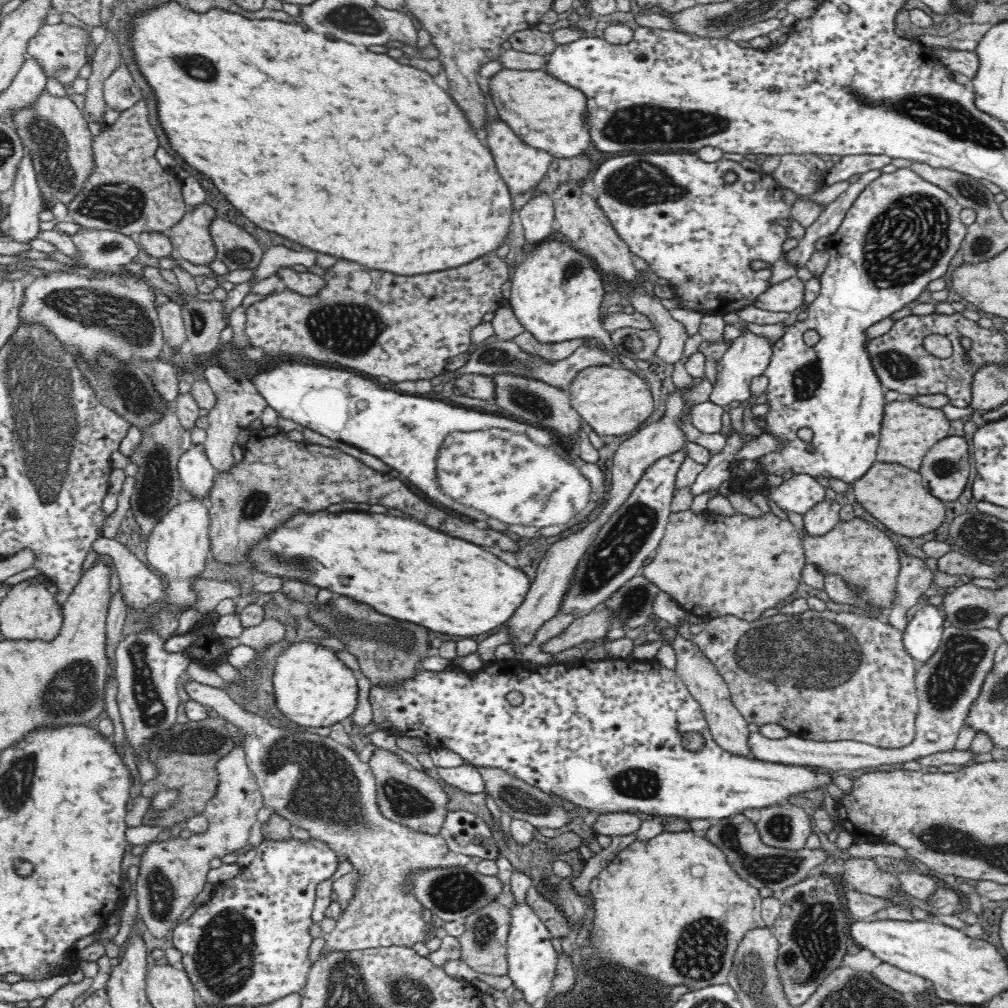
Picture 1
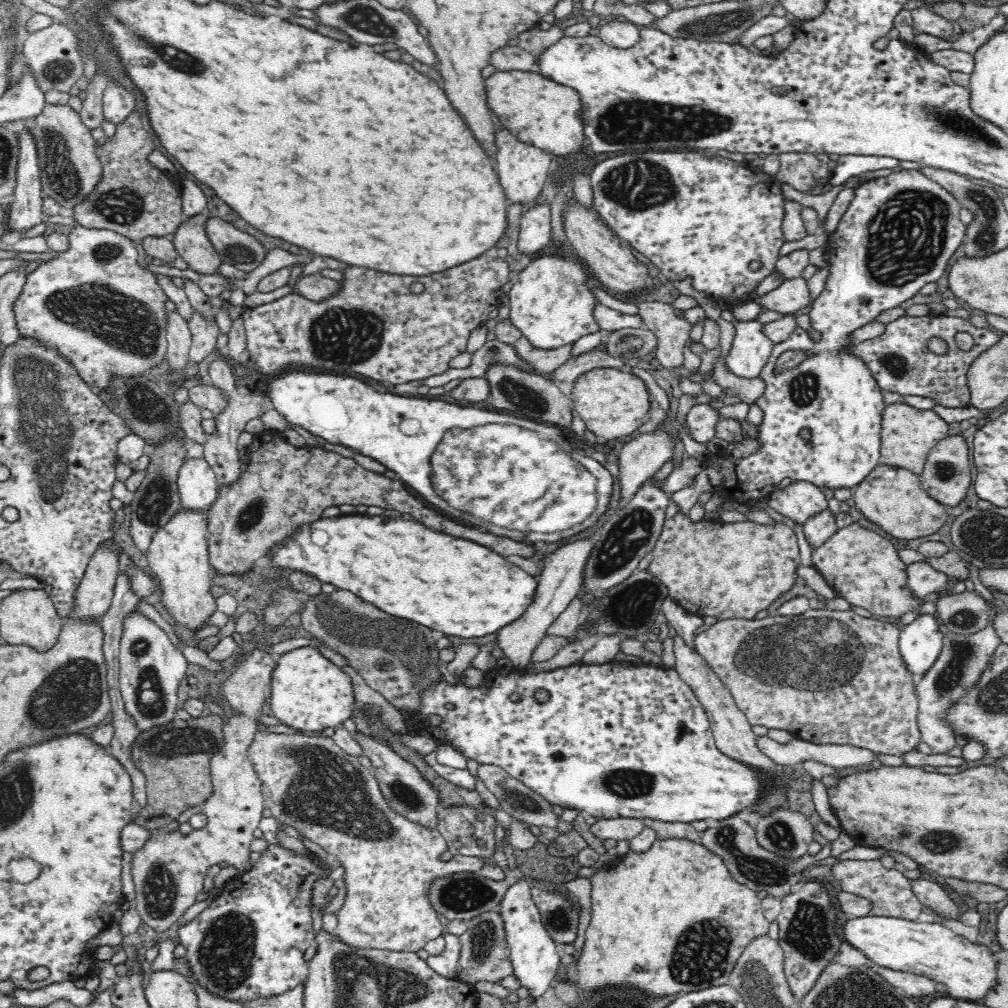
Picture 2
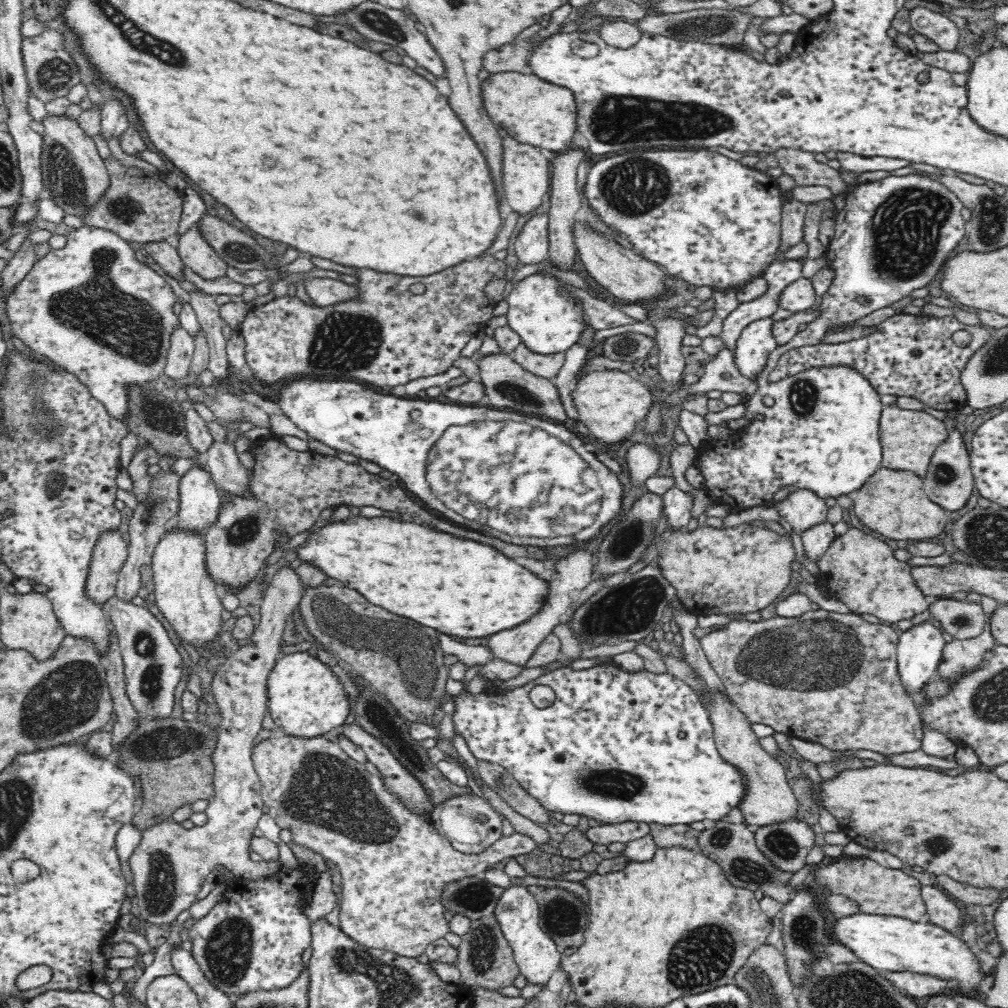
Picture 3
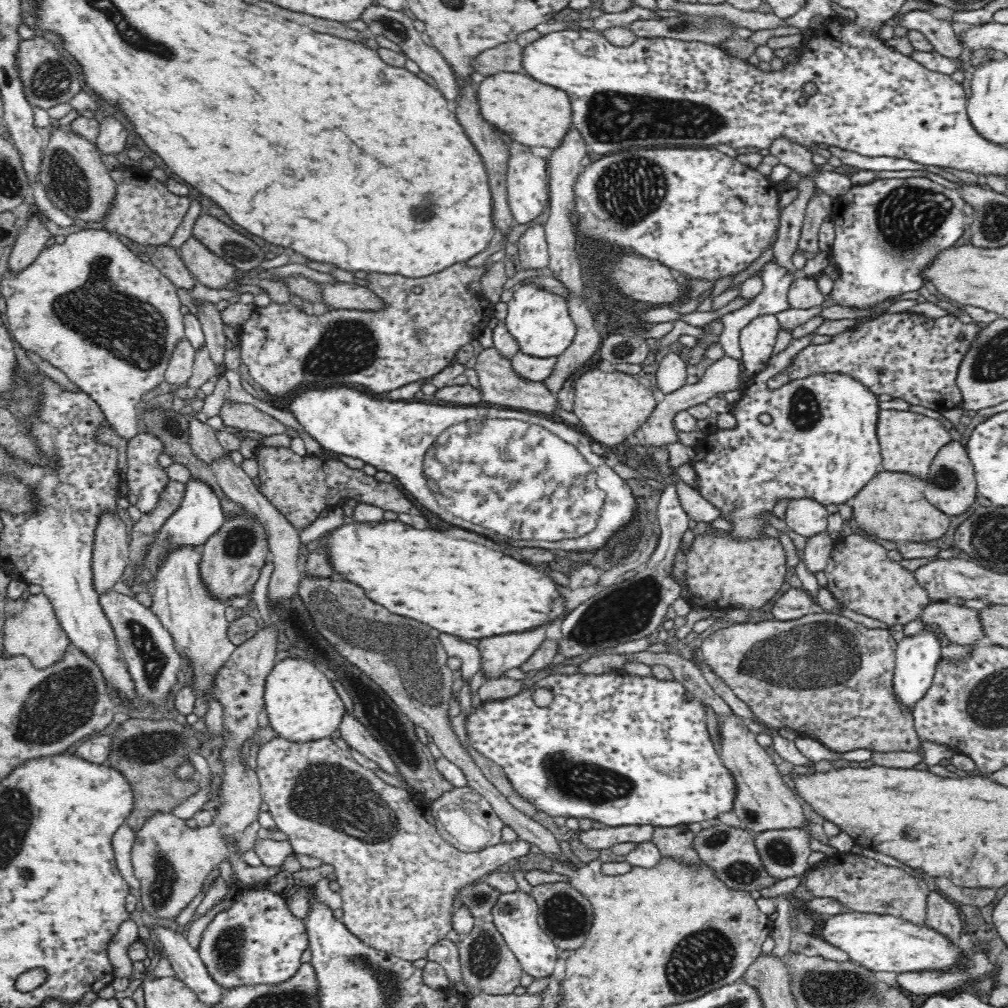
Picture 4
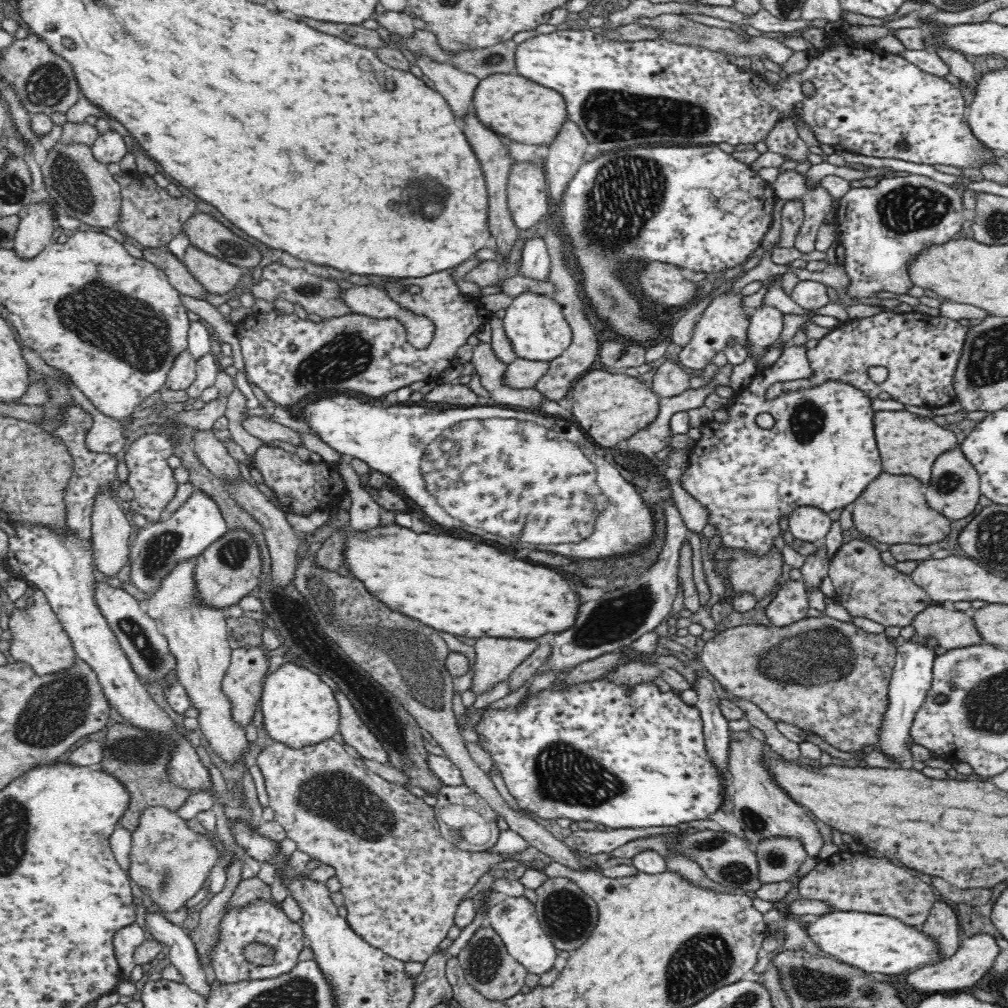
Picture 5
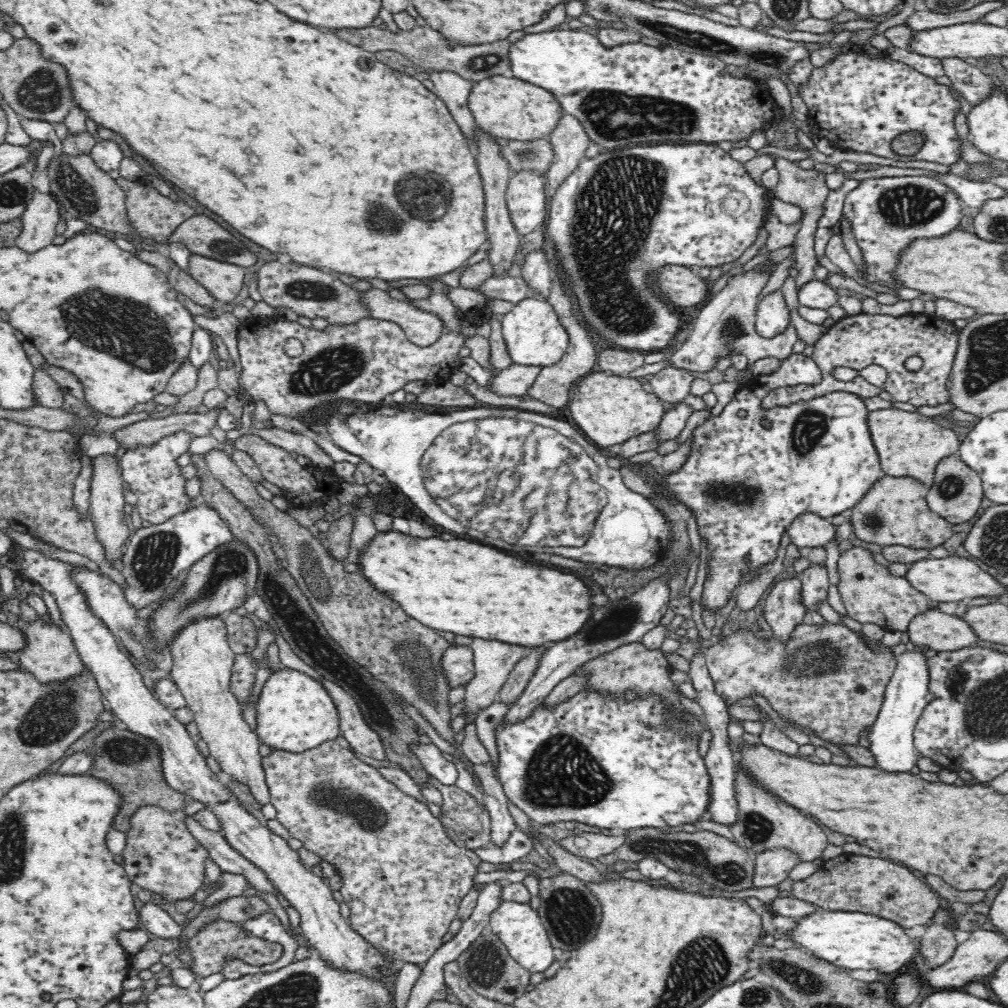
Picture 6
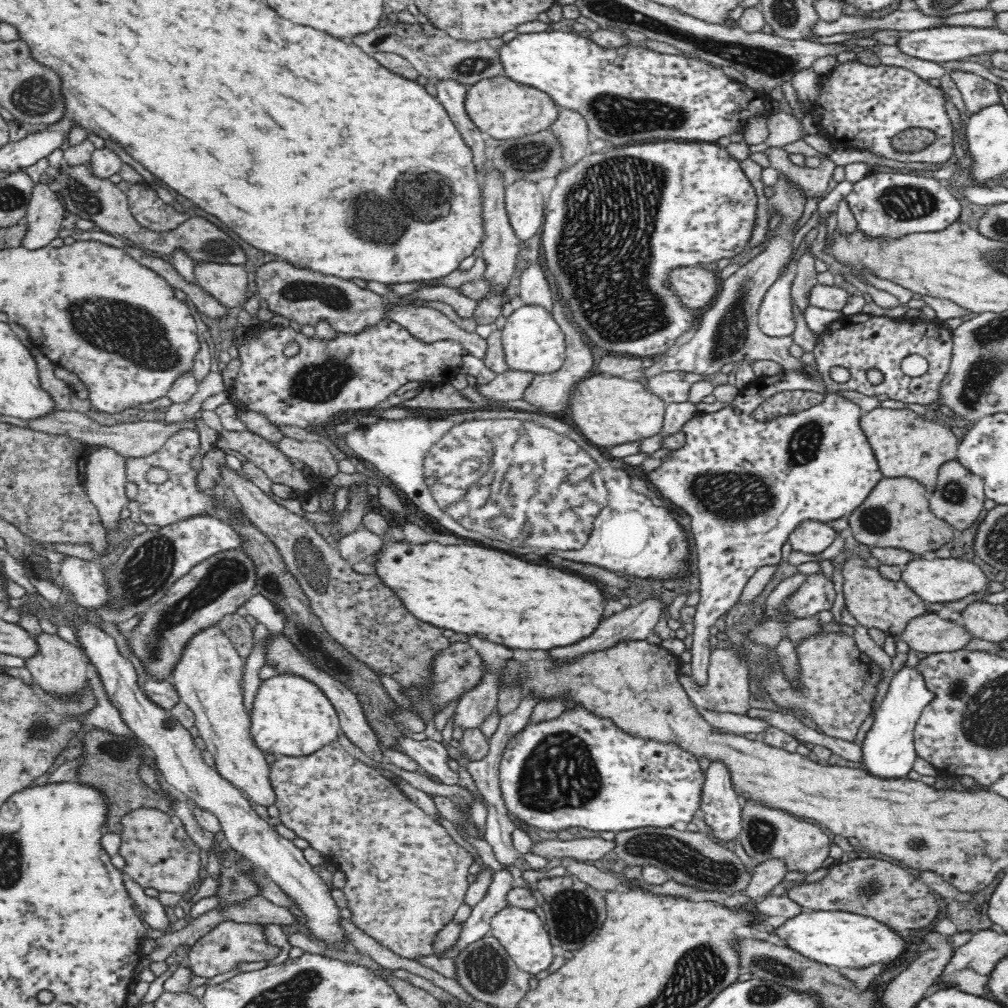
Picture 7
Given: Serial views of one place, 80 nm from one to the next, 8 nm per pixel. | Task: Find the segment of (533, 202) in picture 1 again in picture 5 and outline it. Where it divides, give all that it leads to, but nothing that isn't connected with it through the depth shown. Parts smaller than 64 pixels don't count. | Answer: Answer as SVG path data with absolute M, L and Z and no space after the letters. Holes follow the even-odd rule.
M534 234L527 238L521 256L522 275L536 280L549 278L550 257L544 237Z

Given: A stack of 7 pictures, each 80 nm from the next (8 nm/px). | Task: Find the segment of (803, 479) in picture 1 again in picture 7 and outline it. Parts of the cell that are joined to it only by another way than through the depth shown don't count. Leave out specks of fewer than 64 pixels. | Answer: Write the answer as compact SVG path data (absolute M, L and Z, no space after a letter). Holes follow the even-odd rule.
M803 520L796 524L789 536L792 549L806 554L818 554L826 550L834 538L837 531L830 527L828 523L817 520Z

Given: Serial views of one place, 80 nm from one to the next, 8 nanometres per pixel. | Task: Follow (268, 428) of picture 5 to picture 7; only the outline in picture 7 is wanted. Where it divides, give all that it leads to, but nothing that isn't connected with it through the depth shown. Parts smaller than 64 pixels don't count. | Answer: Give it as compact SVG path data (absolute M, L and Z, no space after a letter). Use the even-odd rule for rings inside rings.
M282 434L276 446L289 458L298 458L307 464L314 474L331 477L338 472L338 463L330 453L326 441L316 437L297 440Z

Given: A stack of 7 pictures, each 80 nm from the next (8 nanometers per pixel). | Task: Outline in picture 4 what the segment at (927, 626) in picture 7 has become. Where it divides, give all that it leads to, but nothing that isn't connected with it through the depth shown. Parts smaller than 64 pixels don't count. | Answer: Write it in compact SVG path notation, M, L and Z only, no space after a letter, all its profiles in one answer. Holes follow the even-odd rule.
M954 600L932 601L921 614L924 626L936 624L950 644L973 645L985 641L985 631L982 627L982 620L979 615L980 610L959 605Z

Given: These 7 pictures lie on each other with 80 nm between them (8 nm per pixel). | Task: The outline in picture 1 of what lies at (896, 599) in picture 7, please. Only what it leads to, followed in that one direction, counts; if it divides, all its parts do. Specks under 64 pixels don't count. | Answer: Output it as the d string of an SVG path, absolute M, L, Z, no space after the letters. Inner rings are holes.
M855 516L849 520L839 519L832 530L822 536L812 536L803 526L802 544L808 563L819 564L832 574L839 574L855 588L861 588L862 598L880 608L890 609L892 598L896 594L896 578L900 570L900 559L894 542L875 525Z

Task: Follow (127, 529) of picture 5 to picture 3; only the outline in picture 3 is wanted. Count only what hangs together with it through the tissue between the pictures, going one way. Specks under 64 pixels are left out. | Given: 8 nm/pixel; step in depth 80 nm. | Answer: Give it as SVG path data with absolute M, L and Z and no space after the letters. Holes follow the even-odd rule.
M106 531L95 544L84 584L84 595L102 608L115 595L118 574L129 555L129 547L118 531Z

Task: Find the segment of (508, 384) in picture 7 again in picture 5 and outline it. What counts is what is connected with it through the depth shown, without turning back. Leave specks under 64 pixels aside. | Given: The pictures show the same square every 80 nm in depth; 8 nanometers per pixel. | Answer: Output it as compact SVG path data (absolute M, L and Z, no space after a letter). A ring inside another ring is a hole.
M516 357L507 364L505 382L516 388L530 388L549 371L549 362L532 361L527 358Z

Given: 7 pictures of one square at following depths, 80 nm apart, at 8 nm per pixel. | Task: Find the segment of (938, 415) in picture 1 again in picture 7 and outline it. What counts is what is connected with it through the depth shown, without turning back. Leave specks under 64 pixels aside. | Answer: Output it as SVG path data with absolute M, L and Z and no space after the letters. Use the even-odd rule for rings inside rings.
M880 406L863 412L860 427L874 449L883 476L913 478L923 484L929 493L936 486L940 466L948 460L957 460L959 444L950 427L941 426L909 408L898 410Z

